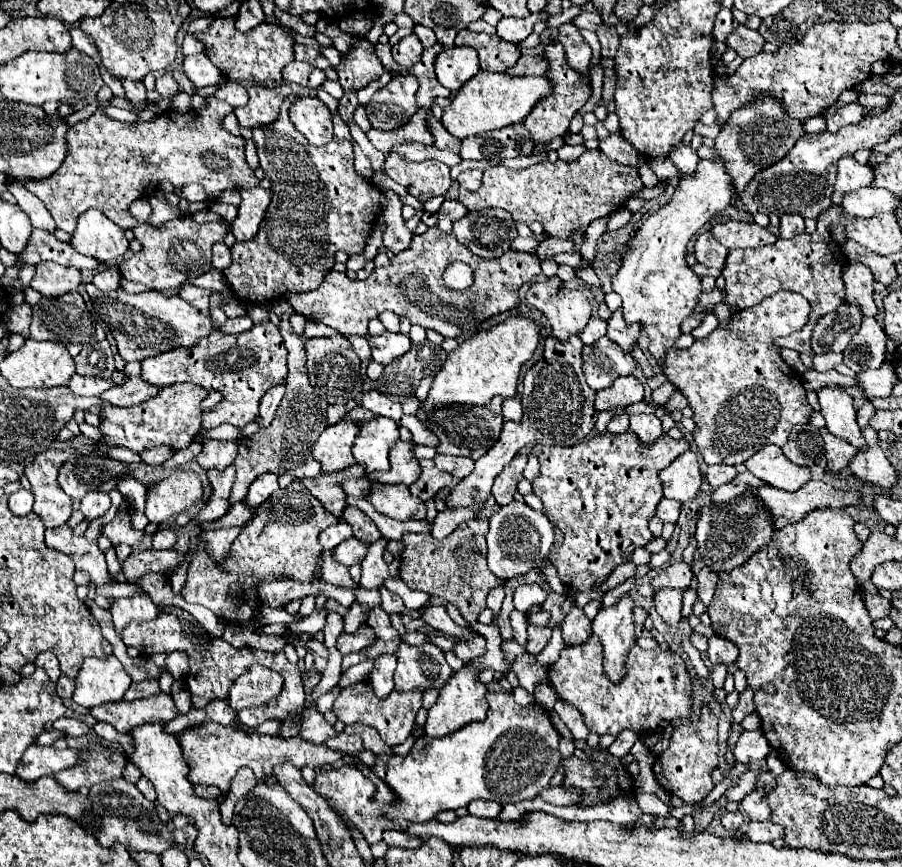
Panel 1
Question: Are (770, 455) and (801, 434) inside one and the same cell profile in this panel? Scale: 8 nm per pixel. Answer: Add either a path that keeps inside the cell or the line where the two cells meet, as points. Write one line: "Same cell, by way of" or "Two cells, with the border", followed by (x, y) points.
Two cells, with the border (782, 448), (782, 453), (784, 453), (784, 455), (787, 457), (787, 460), (790, 460), (792, 463), (794, 463), (794, 465), (799, 465), (808, 468)

